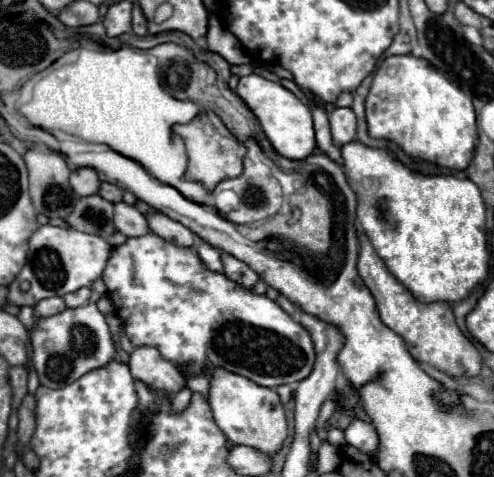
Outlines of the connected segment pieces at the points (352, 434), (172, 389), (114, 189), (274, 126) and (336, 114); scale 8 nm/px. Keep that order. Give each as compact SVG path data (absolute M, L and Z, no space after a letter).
M352 420L352 424L346 428L346 444L358 448L364 454L376 454L378 452L378 434L376 428L364 420Z
M136 346L130 354L128 366L136 380L142 380L166 394L176 394L186 386L180 370L172 362L164 360L154 346Z
M104 182L102 186L100 186L100 192L98 192L102 198L106 198L106 200L110 200L110 202L120 202L122 200L122 190L116 186L116 184L108 184L108 182Z
M248 74L248 76L240 78L236 94L256 114L264 134L268 136L268 140L272 142L272 146L276 148L278 154L292 158L292 160L302 160L314 152L316 138L314 138L310 108L302 100L298 100L288 88L284 88L280 82L266 80L258 74Z
M334 108L328 116L336 146L344 146L356 138L356 116L350 108Z

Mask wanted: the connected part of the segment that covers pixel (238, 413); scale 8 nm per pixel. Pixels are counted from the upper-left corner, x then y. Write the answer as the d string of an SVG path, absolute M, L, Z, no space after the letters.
M218 366L212 372L208 402L218 428L228 436L228 440L232 440L234 444L252 446L270 456L274 456L280 450L288 434L288 426L286 426L282 402L274 392L274 388L256 386L256 382L240 374L232 374L230 370L224 370L222 366Z

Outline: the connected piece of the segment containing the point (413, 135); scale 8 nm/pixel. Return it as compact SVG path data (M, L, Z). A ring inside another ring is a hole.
M412 54L388 56L380 64L366 98L366 122L372 138L392 140L412 158L450 170L464 170L470 164L478 136L474 106L468 94L430 62Z

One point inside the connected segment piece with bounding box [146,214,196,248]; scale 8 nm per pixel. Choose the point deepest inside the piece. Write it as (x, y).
(165, 227)

